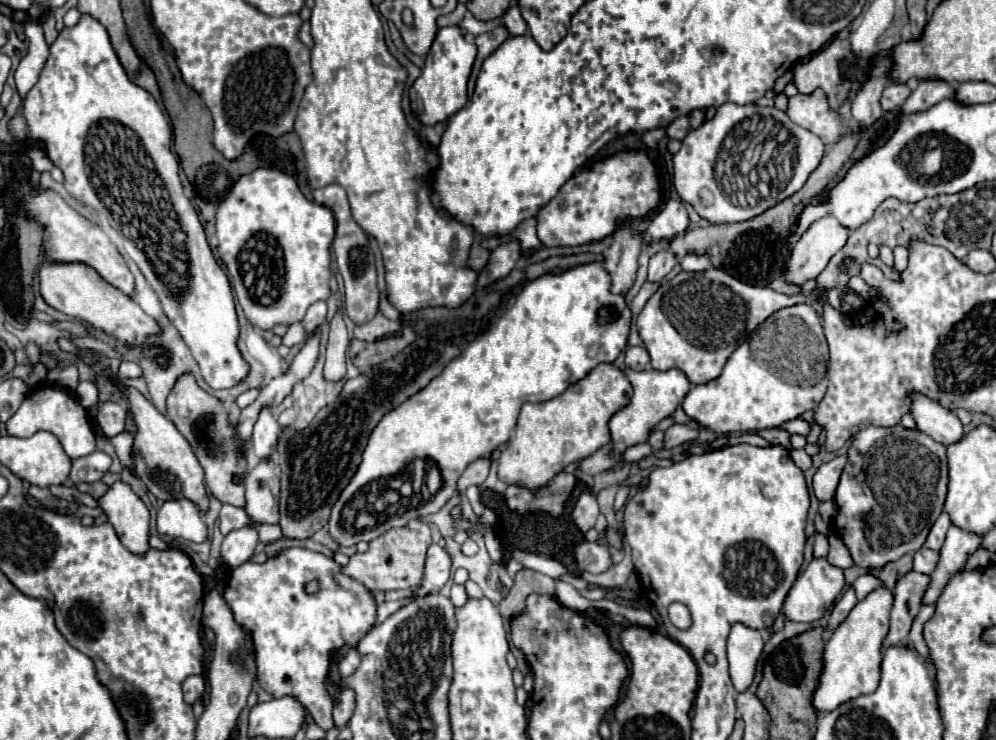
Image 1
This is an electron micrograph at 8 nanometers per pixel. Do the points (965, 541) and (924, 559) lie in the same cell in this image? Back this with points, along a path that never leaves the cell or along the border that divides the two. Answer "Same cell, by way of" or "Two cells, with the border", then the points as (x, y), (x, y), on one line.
Two cells, with the border (931, 575), (937, 569), (937, 564), (939, 564), (940, 562), (940, 551)

